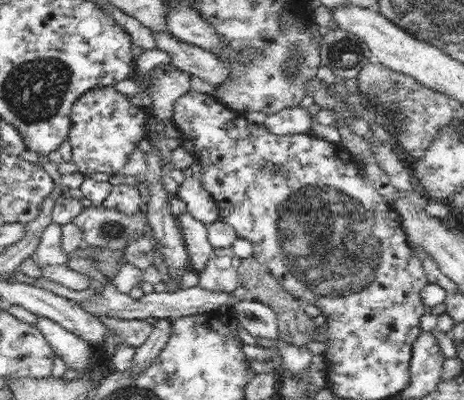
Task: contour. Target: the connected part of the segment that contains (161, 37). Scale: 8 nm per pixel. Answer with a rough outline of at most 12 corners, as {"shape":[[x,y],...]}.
{"shape":[[168,31],[153,32],[170,64],[221,86],[231,67]]}

